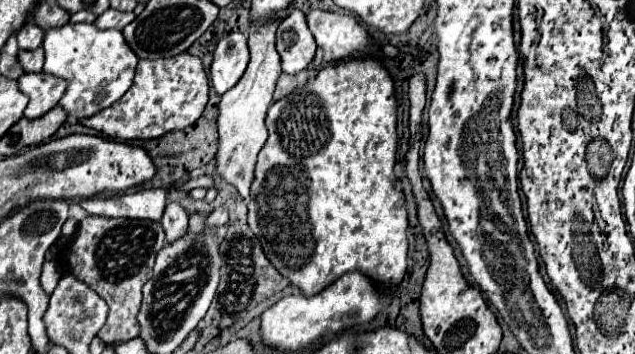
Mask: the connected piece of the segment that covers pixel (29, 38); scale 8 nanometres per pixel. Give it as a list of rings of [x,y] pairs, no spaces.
[[[28,23],[18,31],[18,47],[20,49],[36,49],[42,45],[44,31],[36,23]]]

